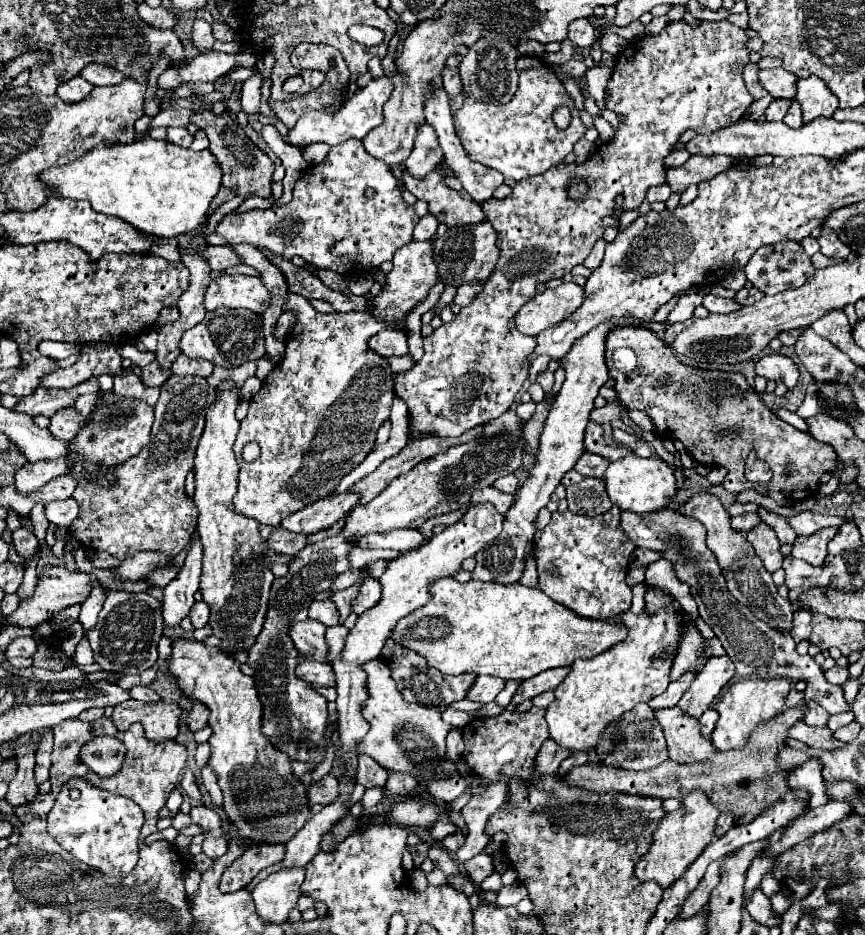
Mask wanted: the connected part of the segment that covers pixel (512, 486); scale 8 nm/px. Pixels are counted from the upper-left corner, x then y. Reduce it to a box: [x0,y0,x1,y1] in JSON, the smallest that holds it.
[495,474,519,494]

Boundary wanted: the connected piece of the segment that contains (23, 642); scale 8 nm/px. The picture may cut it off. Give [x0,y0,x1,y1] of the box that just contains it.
[5,636,35,658]

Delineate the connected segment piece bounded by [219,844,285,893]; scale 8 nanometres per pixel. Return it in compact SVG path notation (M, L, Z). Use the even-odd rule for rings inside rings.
M253 844L241 858L237 858L225 869L219 882L219 890L230 893L245 888L263 868L283 860L283 856L285 856L285 846Z

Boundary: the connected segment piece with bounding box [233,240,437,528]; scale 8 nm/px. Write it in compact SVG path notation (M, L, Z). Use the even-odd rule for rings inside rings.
M427 240L427 242L409 242L409 244L405 244L403 248L399 248L399 250L395 252L395 256L393 256L393 270L387 274L387 284L381 288L381 292L379 292L377 296L371 296L371 312L347 312L347 314L331 312L331 314L323 314L323 312L317 312L317 310L311 306L311 302L305 300L303 296L299 296L299 294L289 294L289 300L287 300L285 306L287 306L287 310L297 312L297 322L295 322L293 330L291 330L289 336L287 336L285 356L283 356L283 360L273 368L273 372L265 378L261 390L251 398L249 414L247 414L245 420L241 420L241 430L239 430L237 440L235 440L235 458L237 458L239 468L241 468L241 472L239 472L239 490L237 490L237 494L235 494L235 498L233 498L233 508L237 510L237 514L247 516L247 518L253 518L253 520L259 522L259 524L267 524L267 526L277 528L279 522L281 522L285 516L289 516L289 514L293 514L293 512L297 512L297 510L301 510L301 508L305 508L305 506L309 506L309 504L321 500L321 498L331 496L331 494L335 492L337 484L341 482L341 478L343 478L345 474L349 474L355 466L359 466L359 464L367 458L367 454L369 454L369 452L373 450L373 446L375 446L375 436L377 436L379 426L389 418L391 402L393 402L393 398L395 398L395 392L393 392L393 372L391 372L391 368L389 368L389 362L387 362L387 358L381 358L379 354L375 354L373 350L369 350L367 342L369 342L369 338L371 338L373 334L377 334L377 332L381 332L381 330L397 328L397 324L405 324L407 314L409 314L419 302L423 302L423 300L427 298L427 294L429 294L429 290L435 286L435 282L437 282L437 264L435 264L435 260L433 260L433 244L431 244L431 240ZM247 442L257 442L259 448L261 448L261 456L259 456L257 460L253 460L253 462L245 462L245 460L241 458L241 448L243 448Z

